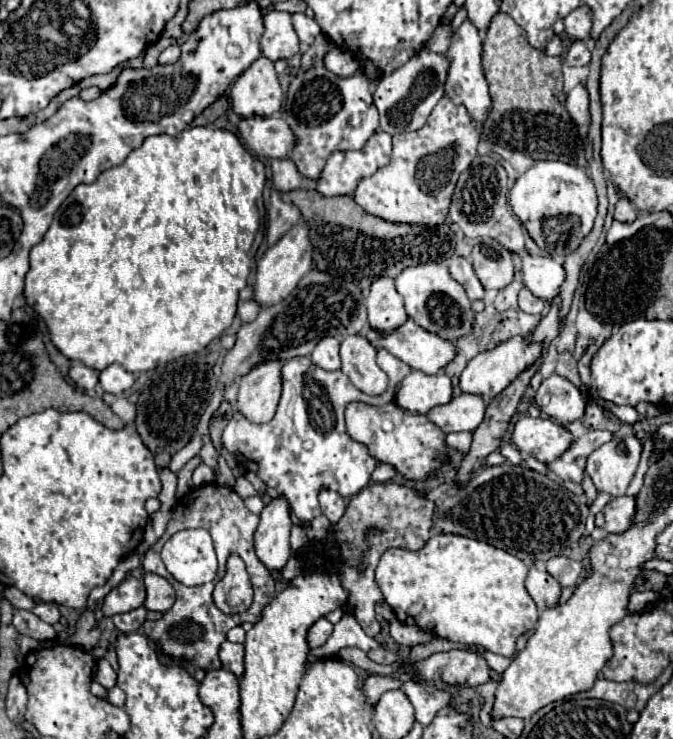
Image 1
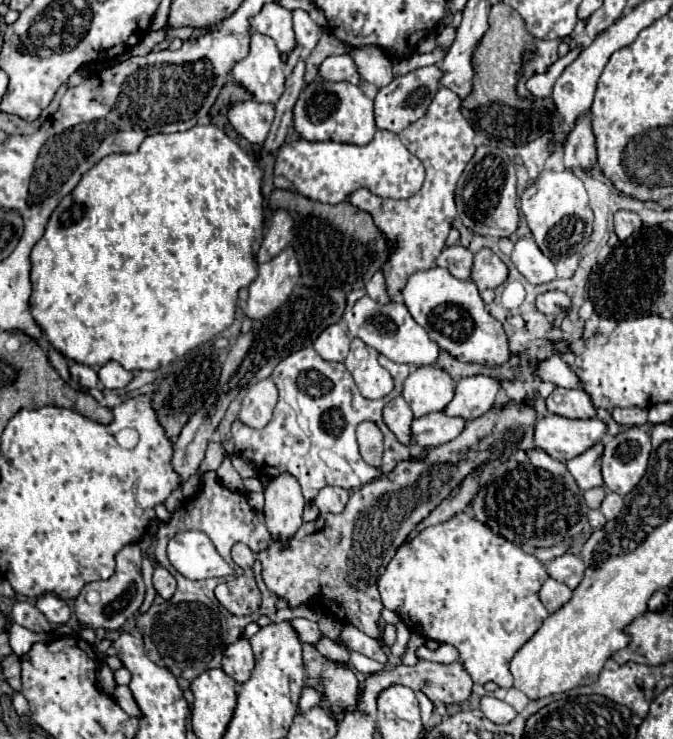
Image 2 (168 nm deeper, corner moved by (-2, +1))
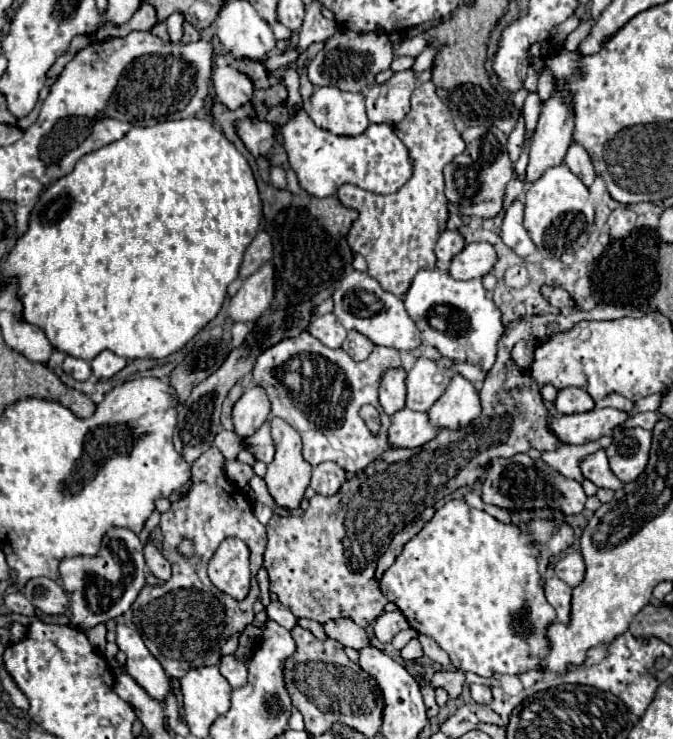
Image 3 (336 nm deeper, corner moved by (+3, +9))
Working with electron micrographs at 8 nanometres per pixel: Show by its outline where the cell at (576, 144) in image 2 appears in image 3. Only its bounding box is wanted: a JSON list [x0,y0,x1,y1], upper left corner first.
[565,143,597,187]

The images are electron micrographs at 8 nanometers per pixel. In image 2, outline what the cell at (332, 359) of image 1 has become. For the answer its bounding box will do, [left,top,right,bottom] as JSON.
[314,323,350,361]

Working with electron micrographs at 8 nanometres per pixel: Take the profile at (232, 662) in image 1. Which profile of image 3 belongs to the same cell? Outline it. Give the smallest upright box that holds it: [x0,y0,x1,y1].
[219,655,247,689]

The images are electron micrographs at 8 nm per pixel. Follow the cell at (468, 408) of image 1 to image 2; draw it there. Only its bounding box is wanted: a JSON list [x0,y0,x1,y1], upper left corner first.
[412,411,466,447]

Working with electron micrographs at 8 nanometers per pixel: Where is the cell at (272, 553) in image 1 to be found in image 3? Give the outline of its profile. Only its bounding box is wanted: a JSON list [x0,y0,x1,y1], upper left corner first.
[265,417,313,509]

